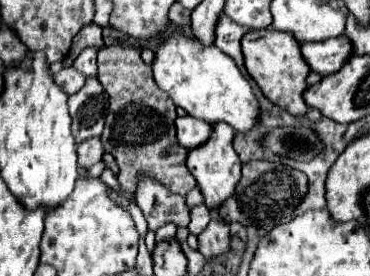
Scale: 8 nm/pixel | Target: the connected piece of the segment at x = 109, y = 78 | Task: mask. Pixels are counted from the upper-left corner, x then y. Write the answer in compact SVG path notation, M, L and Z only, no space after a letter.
M114 41L98 51L98 81L110 95L110 109L102 133L102 143L108 153L116 157L120 167L118 181L124 191L134 193L134 175L154 175L178 195L186 195L196 187L196 179L186 167L186 149L178 143L174 131L176 105L156 87L150 65L140 57L138 49L124 47Z

